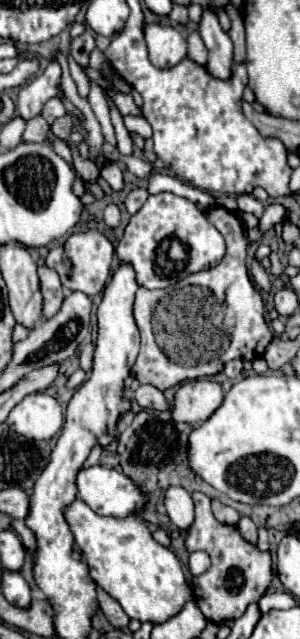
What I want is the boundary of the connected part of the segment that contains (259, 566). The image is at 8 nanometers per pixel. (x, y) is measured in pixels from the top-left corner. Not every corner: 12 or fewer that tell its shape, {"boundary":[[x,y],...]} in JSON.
{"boundary":[[203,492],[185,546],[211,568],[193,578],[207,620],[239,618],[273,580],[269,552],[215,520]]}

